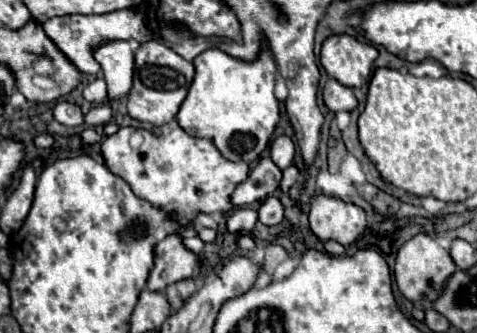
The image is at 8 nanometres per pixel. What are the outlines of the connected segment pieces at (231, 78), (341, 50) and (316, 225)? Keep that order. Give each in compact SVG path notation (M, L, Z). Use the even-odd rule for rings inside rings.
M262 46L252 62L232 58L218 48L208 48L192 64L196 74L176 116L178 124L192 136L212 138L228 160L258 160L280 120L280 102L274 102L274 56L270 48Z
M348 34L328 36L320 50L320 62L328 76L348 88L360 88L370 80L376 58L378 50L372 44L360 42Z
M316 196L310 206L310 228L322 240L352 244L366 228L366 214L356 204L332 196Z

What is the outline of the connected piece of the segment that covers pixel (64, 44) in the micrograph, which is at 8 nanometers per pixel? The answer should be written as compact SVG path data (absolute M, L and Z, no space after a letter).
M134 6L134 8L124 8L124 10L116 10L116 12L108 12L108 14L90 14L90 16L58 16L58 18L50 18L42 24L46 36L58 46L58 50L82 72L82 74L90 74L96 76L100 72L98 62L94 60L90 48L94 48L94 44L102 44L102 40L138 40L138 42L146 42L150 38L150 28L146 22L146 14L144 14L144 6Z

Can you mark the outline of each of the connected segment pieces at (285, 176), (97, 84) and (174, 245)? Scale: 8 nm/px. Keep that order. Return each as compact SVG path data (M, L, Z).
M290 166L290 168L286 168L286 170L282 172L280 190L282 190L282 192L288 192L288 188L290 188L290 186L294 186L296 178L298 178L298 170L296 170L296 166Z
M96 78L94 82L90 82L86 88L84 88L84 98L90 100L92 104L108 104L110 98L108 98L108 92L106 92L106 82L104 78Z
M176 234L166 236L154 248L154 268L148 276L148 290L164 292L166 286L194 276L198 256L182 246L182 238Z

